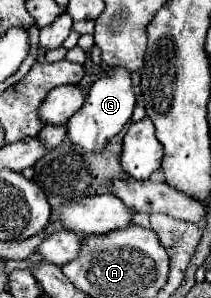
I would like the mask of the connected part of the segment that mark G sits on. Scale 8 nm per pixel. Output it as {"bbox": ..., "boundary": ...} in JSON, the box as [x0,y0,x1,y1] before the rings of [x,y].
{"bbox":[65,68,135,152],"boundary":[[[111,68],[103,78],[99,78],[87,92],[87,102],[79,112],[75,112],[65,128],[67,128],[67,138],[81,146],[83,150],[89,152],[103,152],[105,144],[121,132],[121,128],[127,124],[127,120],[133,114],[135,106],[135,94],[131,90],[131,78],[129,72],[123,68]]]}

